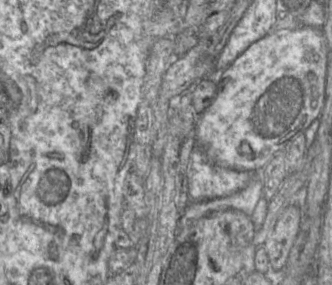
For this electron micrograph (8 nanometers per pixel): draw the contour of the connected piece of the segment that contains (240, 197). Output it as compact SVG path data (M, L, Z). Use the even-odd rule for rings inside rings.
M198 145L190 154L187 177L190 203L179 220L179 229L193 220L219 211L238 210L251 216L258 201L263 197L263 184L257 173L219 167L210 162Z

